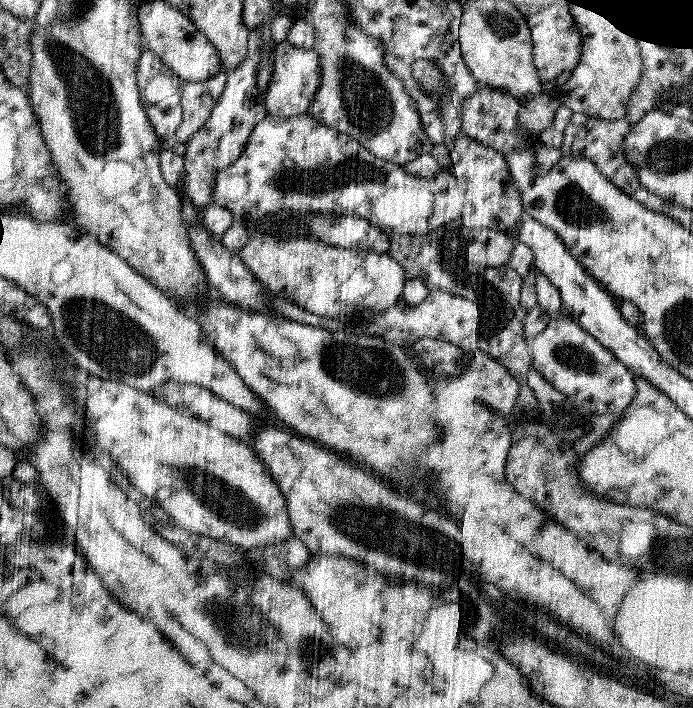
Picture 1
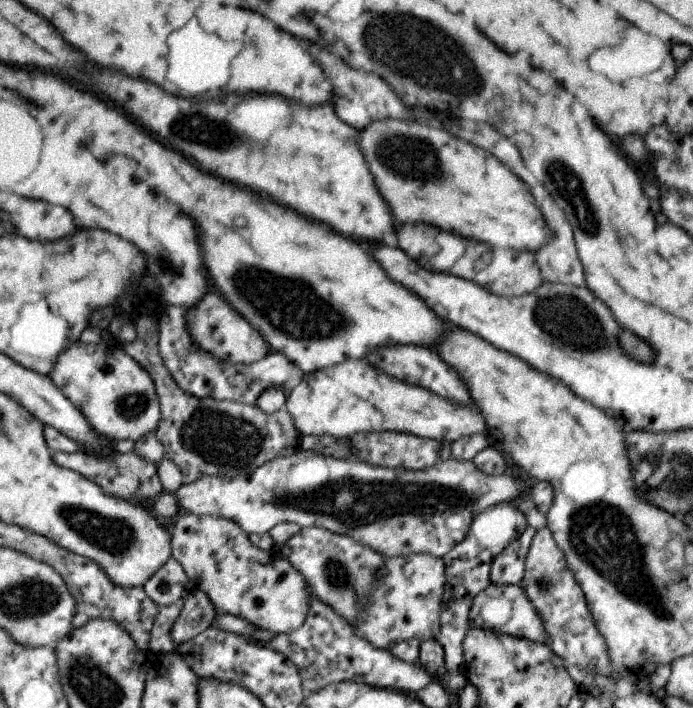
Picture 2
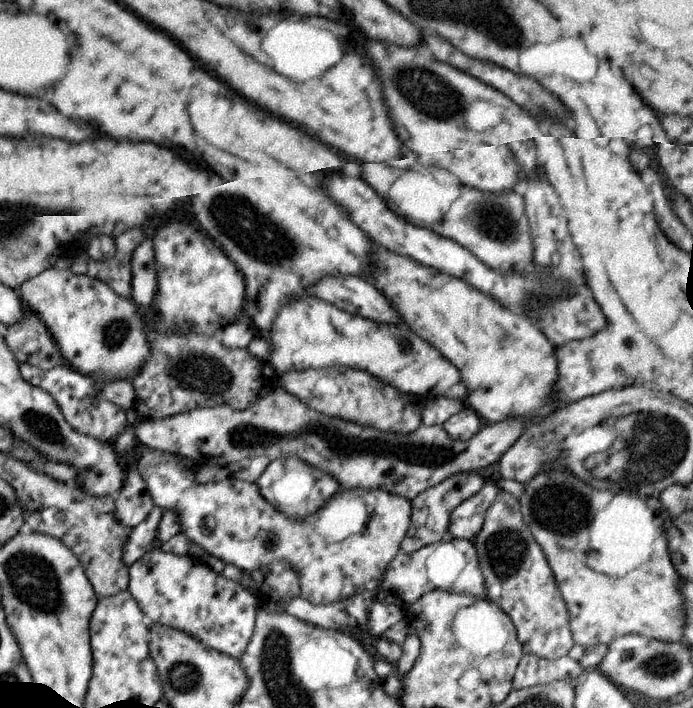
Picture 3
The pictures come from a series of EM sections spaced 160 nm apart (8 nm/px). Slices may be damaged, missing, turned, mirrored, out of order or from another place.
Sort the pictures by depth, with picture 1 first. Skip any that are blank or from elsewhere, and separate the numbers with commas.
1, 2, 3

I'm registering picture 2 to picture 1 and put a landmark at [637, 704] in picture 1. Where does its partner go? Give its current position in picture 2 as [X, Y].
[23, 56]

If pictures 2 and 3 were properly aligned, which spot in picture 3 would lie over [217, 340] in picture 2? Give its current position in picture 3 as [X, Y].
[200, 272]

